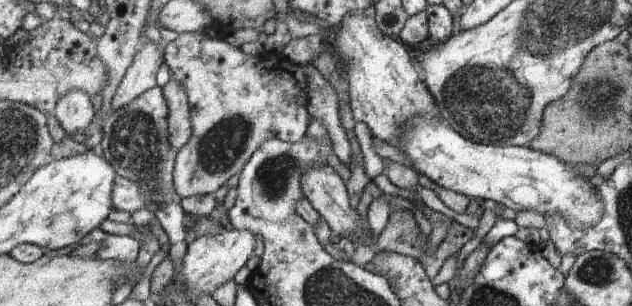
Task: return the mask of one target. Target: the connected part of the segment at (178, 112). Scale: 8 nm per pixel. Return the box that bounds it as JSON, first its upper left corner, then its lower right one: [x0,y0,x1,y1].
[163,76,192,153]

